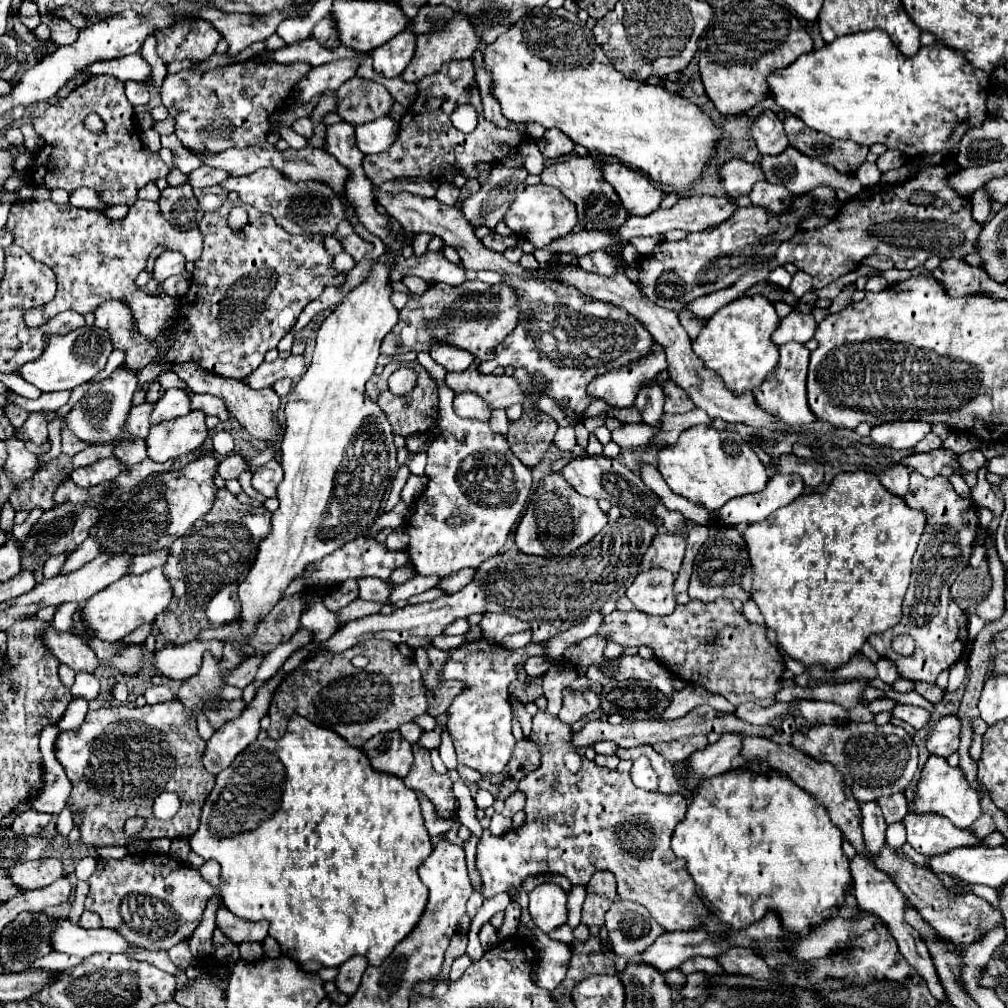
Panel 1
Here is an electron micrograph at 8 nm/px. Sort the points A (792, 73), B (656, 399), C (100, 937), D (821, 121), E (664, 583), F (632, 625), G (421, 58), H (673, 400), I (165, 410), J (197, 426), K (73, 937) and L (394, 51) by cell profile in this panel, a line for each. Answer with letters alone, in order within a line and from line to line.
A D
B
C K
E
F
G
H
I
J
L

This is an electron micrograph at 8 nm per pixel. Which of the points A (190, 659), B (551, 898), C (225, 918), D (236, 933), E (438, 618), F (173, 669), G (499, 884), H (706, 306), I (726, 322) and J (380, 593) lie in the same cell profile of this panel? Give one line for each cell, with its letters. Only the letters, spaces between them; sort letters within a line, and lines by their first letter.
A F
B
C D
E
G
H
I
J

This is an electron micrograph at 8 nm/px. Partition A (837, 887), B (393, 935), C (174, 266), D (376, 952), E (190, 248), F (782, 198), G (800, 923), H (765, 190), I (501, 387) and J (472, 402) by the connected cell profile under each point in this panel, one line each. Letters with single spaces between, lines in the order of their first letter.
A G
B D
C
E
F H
I
J

